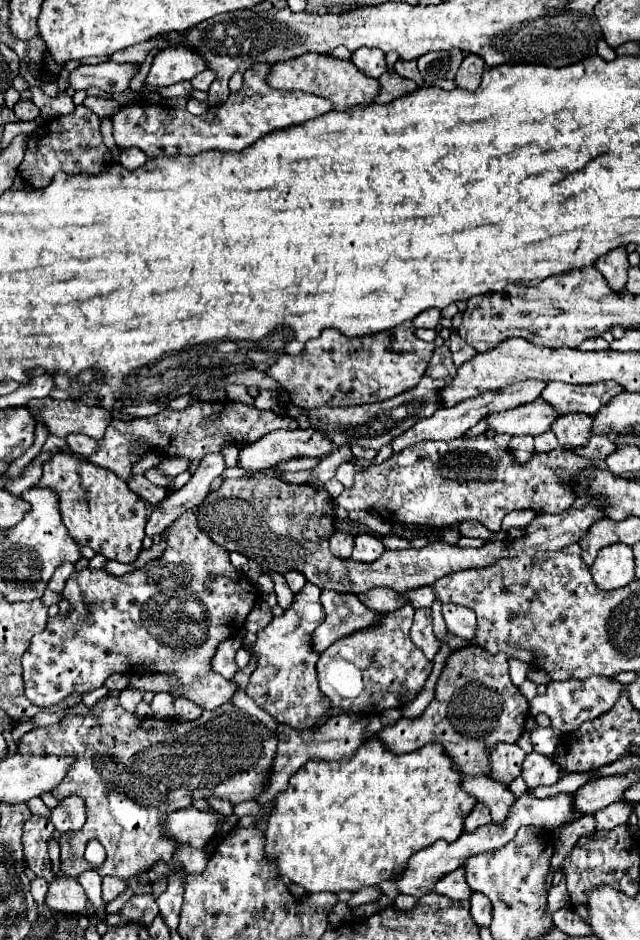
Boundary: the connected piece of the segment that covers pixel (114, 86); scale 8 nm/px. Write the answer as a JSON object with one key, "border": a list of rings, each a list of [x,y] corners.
{"border":[[[101,63],[101,65],[79,65],[69,81],[75,91],[97,87],[105,93],[119,93],[129,89],[131,79],[139,71],[137,63]]]}

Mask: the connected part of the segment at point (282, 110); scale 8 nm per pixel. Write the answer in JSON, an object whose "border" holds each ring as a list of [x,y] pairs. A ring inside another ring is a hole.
{"border":[[[255,63],[245,71],[243,87],[233,93],[223,105],[207,109],[201,117],[193,117],[189,111],[151,105],[147,101],[137,101],[133,105],[123,105],[113,117],[113,137],[121,149],[137,147],[147,159],[155,157],[175,157],[175,155],[197,155],[203,151],[243,151],[257,139],[271,131],[287,129],[291,125],[305,123],[309,119],[321,117],[333,109],[327,99],[303,93],[303,91],[279,91],[269,87],[267,77],[271,63]]]}

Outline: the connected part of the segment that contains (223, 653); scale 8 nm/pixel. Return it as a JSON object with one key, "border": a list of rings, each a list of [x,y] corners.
{"border":[[[239,636],[229,637],[229,639],[223,641],[219,645],[219,651],[215,653],[215,659],[213,659],[213,669],[227,677],[227,679],[233,679],[233,675],[239,671],[237,663],[235,663],[235,655],[237,650],[242,647],[242,639]]]}

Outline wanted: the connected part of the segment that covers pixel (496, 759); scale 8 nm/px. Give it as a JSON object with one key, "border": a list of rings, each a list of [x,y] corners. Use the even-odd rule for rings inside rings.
{"border":[[[499,743],[491,749],[491,777],[501,783],[511,783],[515,777],[521,775],[525,753],[519,745]]]}

